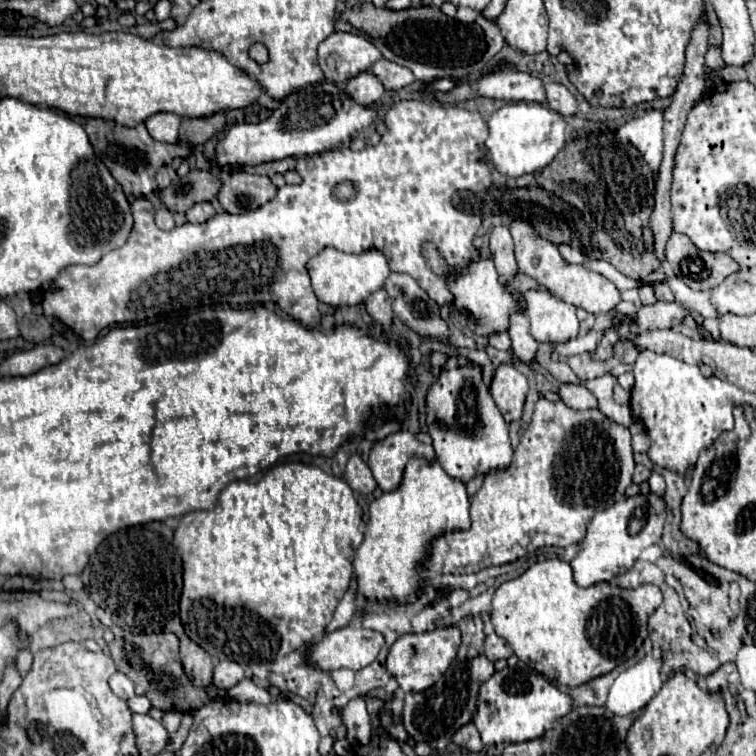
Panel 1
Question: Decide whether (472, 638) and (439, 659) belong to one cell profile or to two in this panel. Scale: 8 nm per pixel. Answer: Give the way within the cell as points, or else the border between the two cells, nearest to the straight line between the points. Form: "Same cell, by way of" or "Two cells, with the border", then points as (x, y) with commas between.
Two cells, with the border (403, 695), (424, 692), (433, 684), (436, 684), (445, 675), (445, 672), (449, 670), (453, 660), (457, 657), (457, 652), (462, 642), (458, 625)

